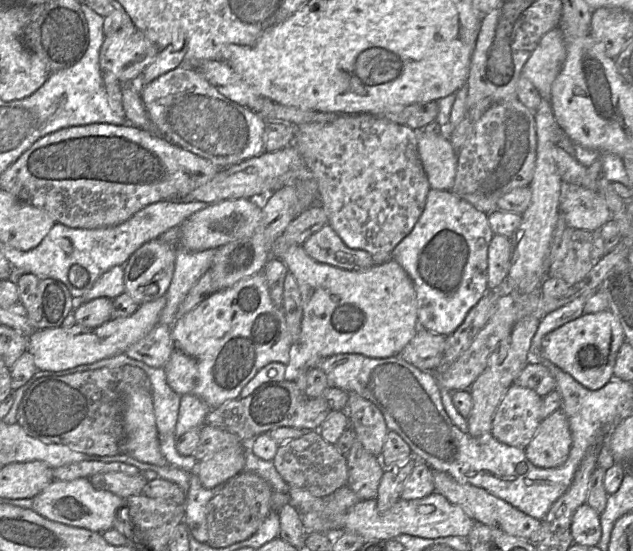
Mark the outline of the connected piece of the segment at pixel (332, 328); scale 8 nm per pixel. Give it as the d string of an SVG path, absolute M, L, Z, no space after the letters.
M294 245L291 246L280 258L287 267L289 273L291 273L297 281L300 295L301 295L301 302L302 302L302 322L301 322L301 333L300 338L296 344L292 344L292 357L290 359L289 364L286 366L286 375L285 380L294 381L299 390L302 393L305 393L307 387L307 373L310 369L315 367L320 367L321 363L337 354L360 354L370 358L387 358L398 355L403 348L413 339L413 337L418 332L419 325L418 325L418 318L417 318L417 300L416 300L416 293L414 289L413 282L405 270L394 260L391 258L381 264L375 264L372 267L362 270L362 271L349 271L340 269L337 267L333 267L328 264L319 263L309 257L307 253L304 251L302 246Z

